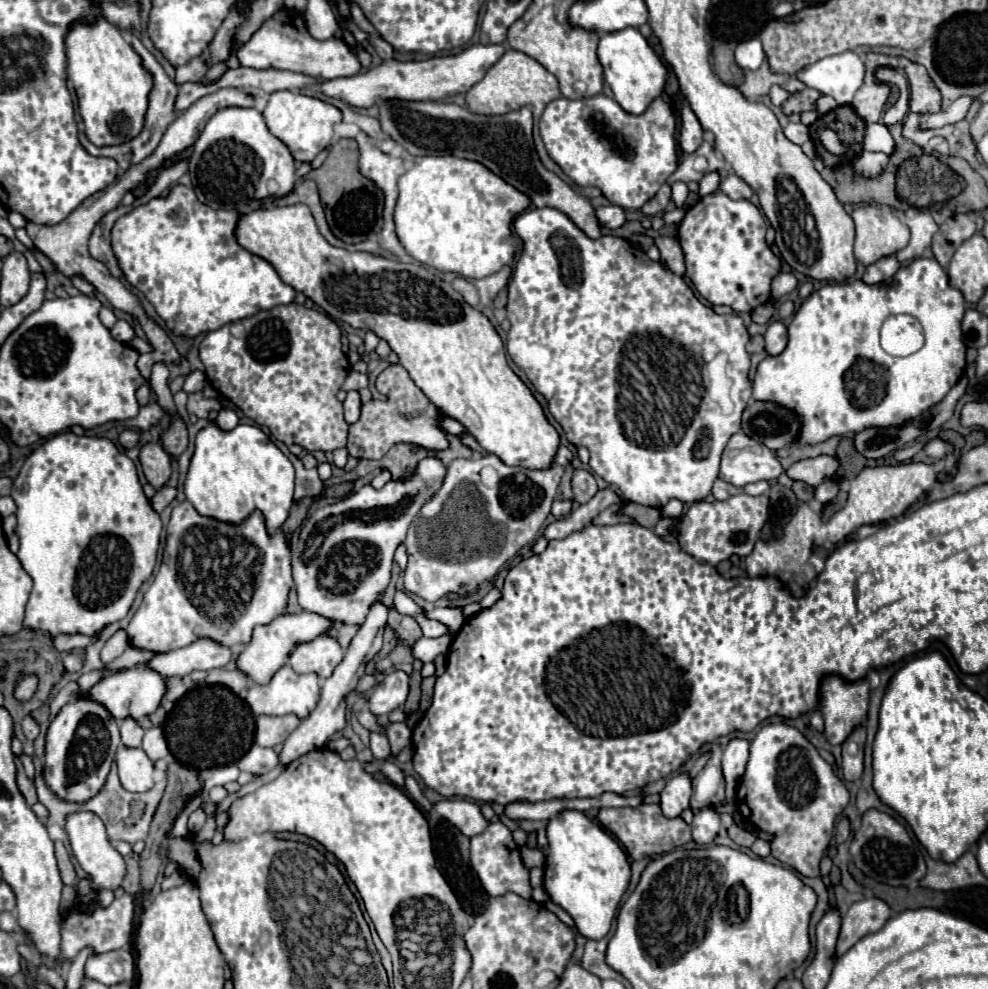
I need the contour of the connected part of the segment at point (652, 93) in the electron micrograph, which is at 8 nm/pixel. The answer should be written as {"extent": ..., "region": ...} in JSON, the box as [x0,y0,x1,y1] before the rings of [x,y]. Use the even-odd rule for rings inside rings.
{"extent":[597,27,669,115],"region":[[[627,27],[623,31],[601,35],[597,55],[599,55],[599,61],[603,65],[603,77],[605,77],[607,85],[613,89],[615,101],[627,113],[641,115],[643,111],[647,111],[647,107],[653,99],[657,99],[665,93],[669,69],[659,59],[659,55],[653,51],[649,41],[637,29]]]}

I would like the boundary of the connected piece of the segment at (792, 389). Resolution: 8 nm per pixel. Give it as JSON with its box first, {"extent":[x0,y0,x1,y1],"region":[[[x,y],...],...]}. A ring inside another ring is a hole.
{"extent":[753,259,967,445],"region":[[[915,259],[911,261],[907,267],[901,267],[899,273],[895,273],[895,277],[891,279],[891,283],[879,283],[879,285],[865,285],[861,279],[851,279],[851,281],[845,281],[845,283],[829,283],[829,285],[823,285],[819,291],[813,291],[799,307],[799,311],[793,315],[793,321],[789,323],[789,341],[787,341],[787,347],[783,353],[779,355],[767,355],[759,367],[757,367],[757,375],[755,375],[755,381],[753,381],[753,399],[759,399],[759,401],[769,401],[769,403],[779,403],[781,407],[787,407],[791,413],[795,413],[801,429],[799,429],[799,435],[797,435],[797,443],[799,445],[819,445],[835,435],[847,435],[847,433],[859,433],[859,431],[865,431],[867,427],[899,427],[899,423],[907,423],[907,419],[915,419],[915,415],[921,415],[927,407],[933,407],[935,403],[939,403],[947,393],[949,389],[963,377],[965,373],[965,365],[967,365],[967,347],[963,343],[963,333],[961,333],[961,319],[965,315],[965,299],[961,295],[959,289],[951,287],[949,283],[949,275],[947,271],[935,261],[935,259]],[[899,313],[909,313],[909,315],[915,315],[921,323],[923,323],[923,331],[925,331],[925,345],[921,351],[909,355],[909,357],[889,357],[887,353],[883,353],[881,345],[879,345],[879,327],[881,327],[881,321],[887,317],[887,315],[899,315]],[[857,359],[867,359],[875,365],[879,365],[881,369],[869,369],[867,375],[845,375]]]}

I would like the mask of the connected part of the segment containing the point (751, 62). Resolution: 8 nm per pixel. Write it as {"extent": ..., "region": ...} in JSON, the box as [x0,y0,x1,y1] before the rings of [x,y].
{"extent":[735,37,765,71],"region":[[[757,37],[739,43],[735,49],[735,61],[741,69],[751,69],[751,71],[759,69],[763,59],[765,59],[765,53],[763,53],[761,41]]]}

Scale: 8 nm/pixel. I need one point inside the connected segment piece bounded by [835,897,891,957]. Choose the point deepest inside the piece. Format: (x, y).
(868, 915)

